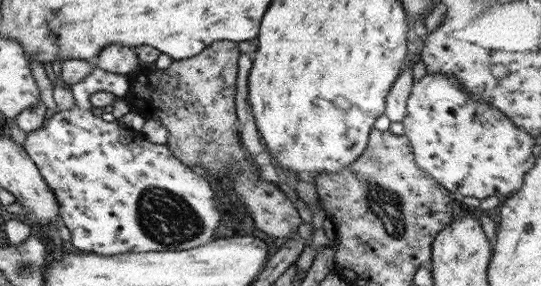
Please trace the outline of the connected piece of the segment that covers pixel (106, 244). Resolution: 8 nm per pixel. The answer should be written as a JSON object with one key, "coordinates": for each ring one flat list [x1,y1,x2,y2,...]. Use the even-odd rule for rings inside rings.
{"coordinates":[[99,67,91,75,70,86,76,107,71,110,53,111,37,131,27,135,24,148,40,168,40,173,54,190,60,202,60,215,71,236,69,247,107,256,121,253,147,253,163,250,186,250,207,244,217,229,221,215,217,211,217,199,207,179,195,175,184,162,167,149,145,138,142,131,122,129,119,123,107,123,93,114,92,93,109,91,124,97,130,88,126,75,111,73]]}

